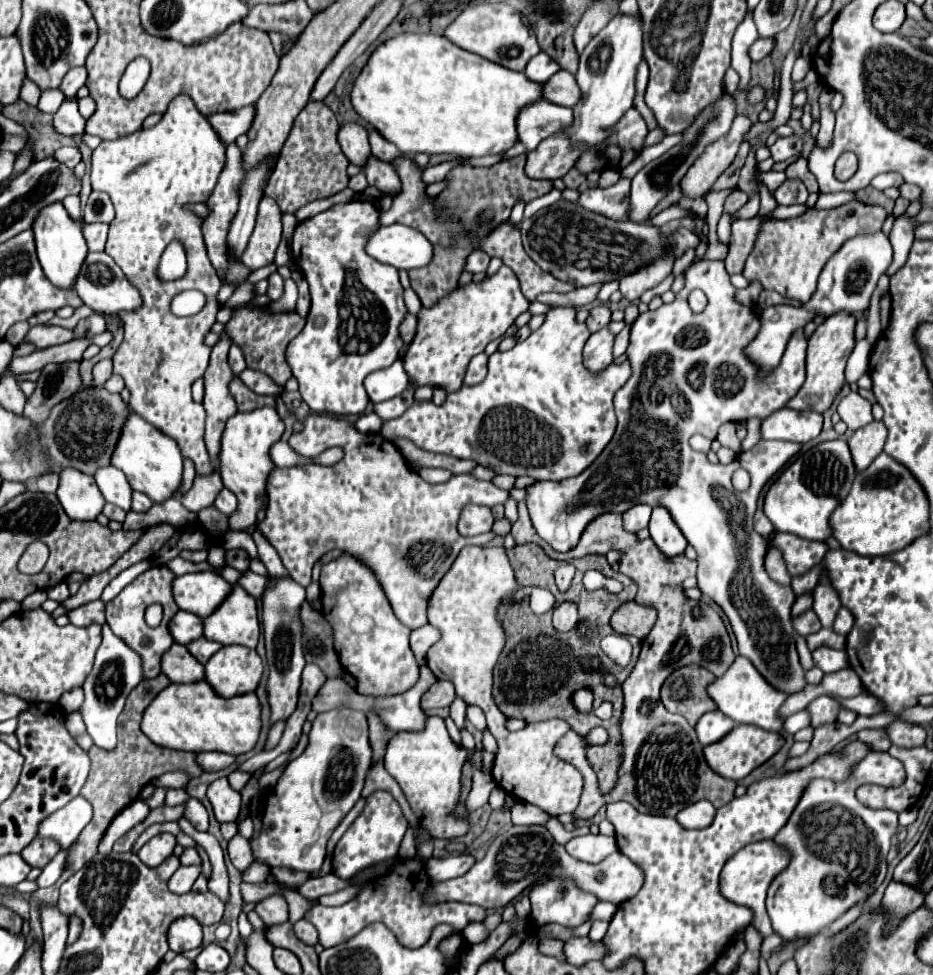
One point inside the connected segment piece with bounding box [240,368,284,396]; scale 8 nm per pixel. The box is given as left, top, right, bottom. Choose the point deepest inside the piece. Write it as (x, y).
(257, 382)

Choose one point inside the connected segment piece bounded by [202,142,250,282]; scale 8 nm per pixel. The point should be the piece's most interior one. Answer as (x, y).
(224, 201)

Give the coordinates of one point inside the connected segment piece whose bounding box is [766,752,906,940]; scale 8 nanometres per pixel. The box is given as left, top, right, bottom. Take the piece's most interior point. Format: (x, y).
(829, 828)

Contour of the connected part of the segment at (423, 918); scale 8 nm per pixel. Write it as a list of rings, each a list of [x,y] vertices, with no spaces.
[[[406,860],[406,862],[396,864],[386,876],[380,876],[374,882],[374,886],[364,888],[348,904],[342,904],[336,908],[318,904],[318,906],[312,906],[304,918],[310,924],[314,924],[314,928],[320,934],[320,944],[324,948],[332,948],[342,942],[348,942],[352,936],[356,936],[362,928],[366,928],[372,922],[382,922],[390,930],[394,930],[400,944],[418,948],[428,940],[428,936],[436,924],[448,924],[456,930],[462,930],[472,920],[480,920],[480,922],[484,920],[486,910],[480,906],[474,906],[474,904],[448,902],[448,904],[440,904],[440,906],[426,906],[422,902],[422,892],[426,888],[428,888],[428,874],[424,872],[424,864],[418,860]]]

